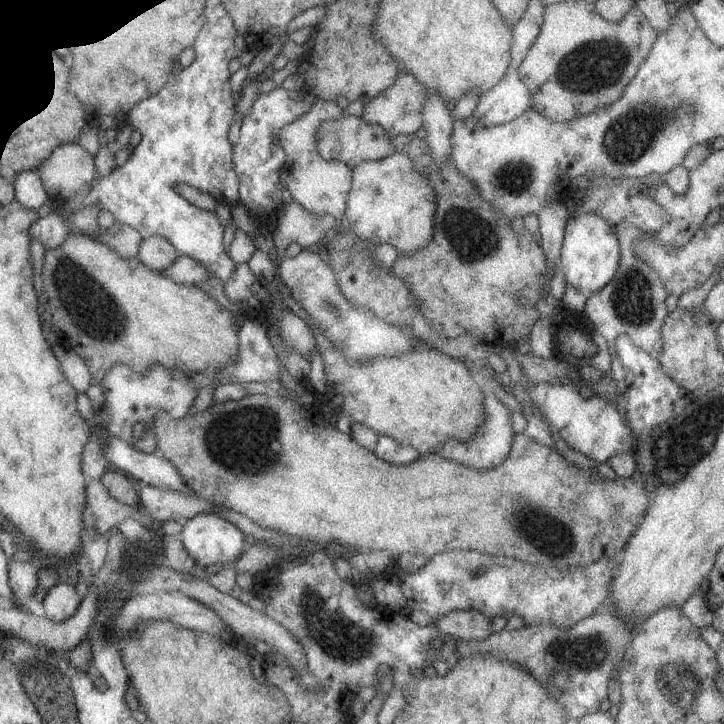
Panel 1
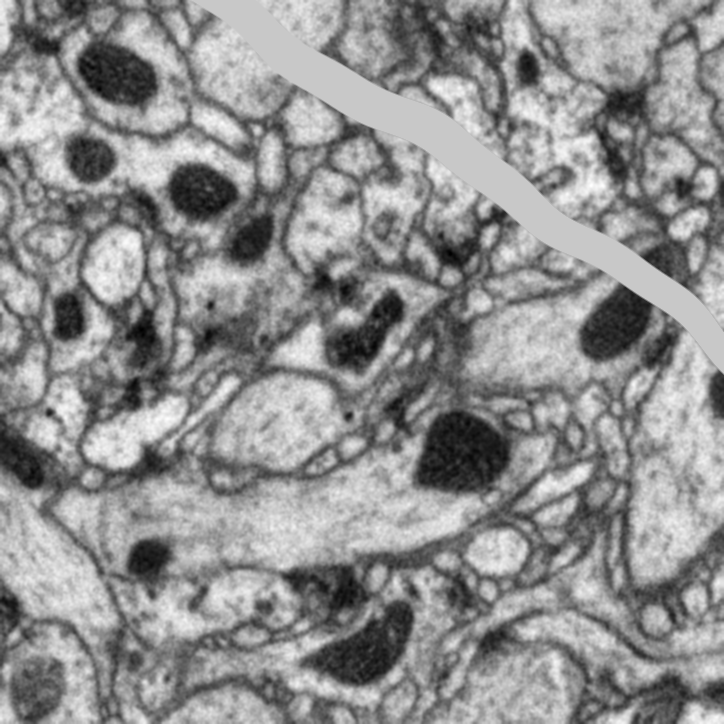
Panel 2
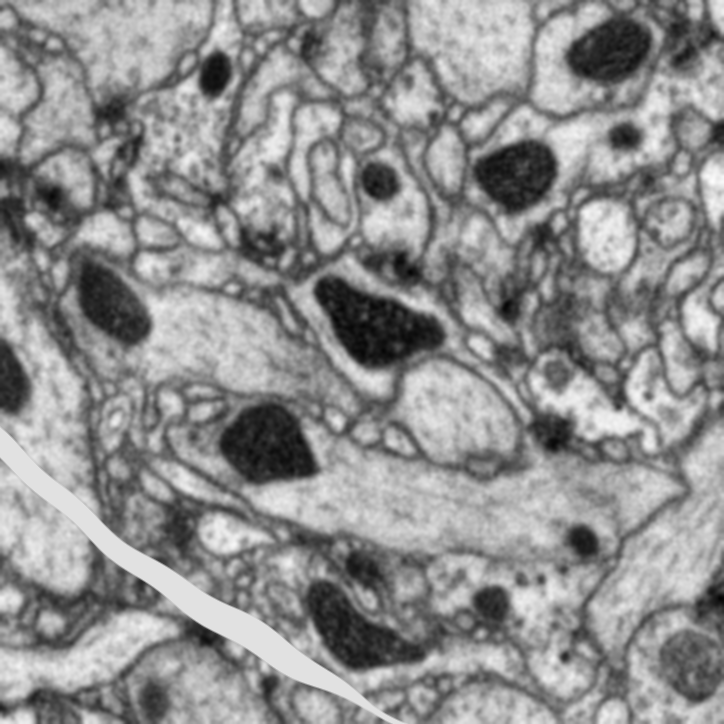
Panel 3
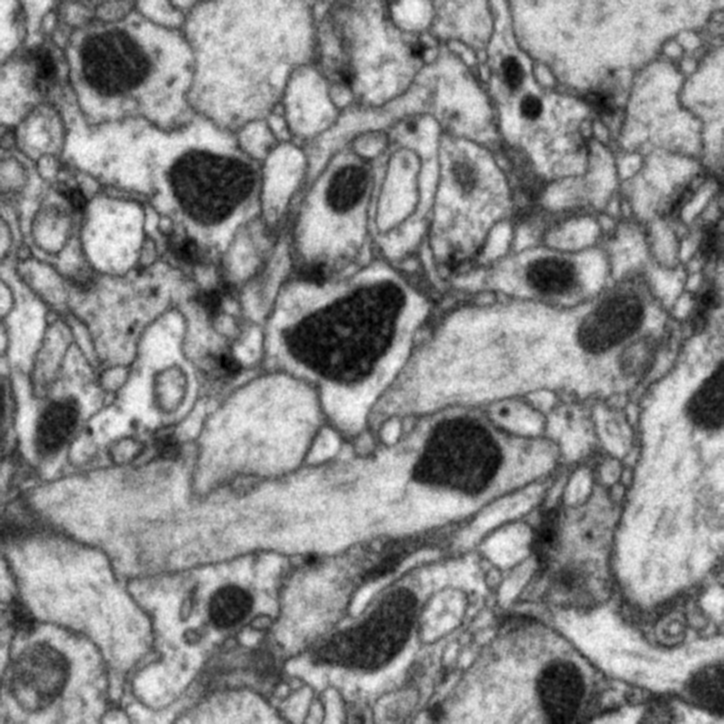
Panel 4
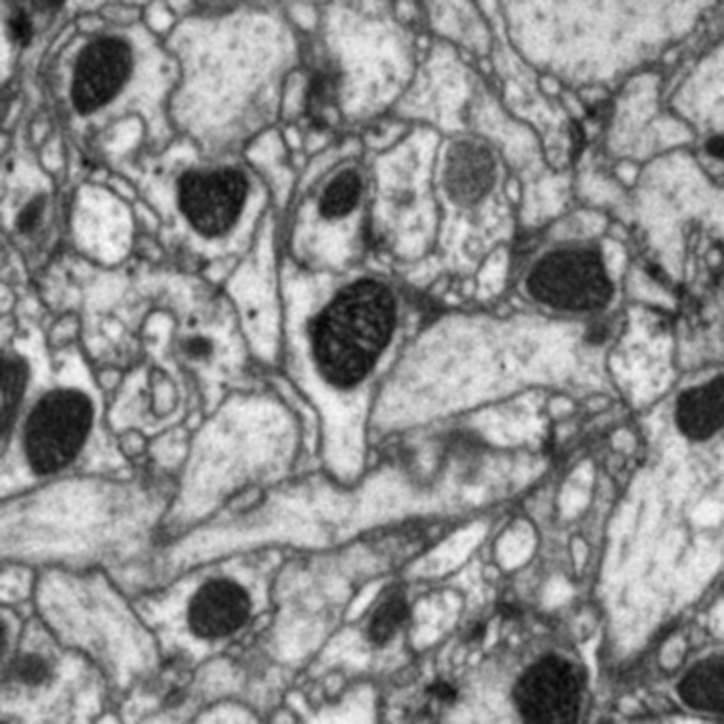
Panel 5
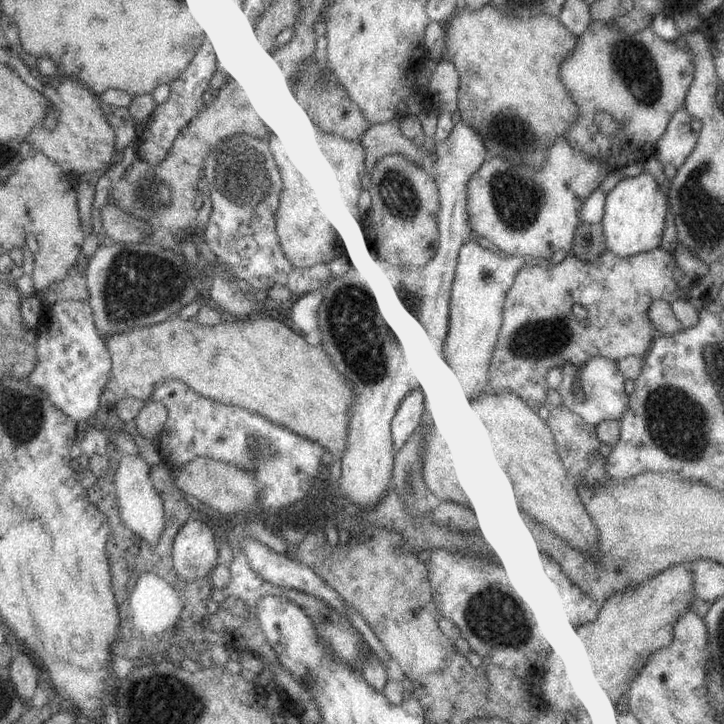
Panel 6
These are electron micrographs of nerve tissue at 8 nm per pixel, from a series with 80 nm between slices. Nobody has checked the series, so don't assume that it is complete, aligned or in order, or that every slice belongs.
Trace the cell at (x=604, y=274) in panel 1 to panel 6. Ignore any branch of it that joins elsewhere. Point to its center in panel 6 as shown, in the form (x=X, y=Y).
(x=634, y=215)

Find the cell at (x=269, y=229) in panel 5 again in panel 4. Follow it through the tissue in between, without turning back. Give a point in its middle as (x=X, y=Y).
(x=284, y=169)

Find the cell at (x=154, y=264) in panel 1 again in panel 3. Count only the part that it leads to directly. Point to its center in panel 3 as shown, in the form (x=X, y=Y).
(x=151, y=232)

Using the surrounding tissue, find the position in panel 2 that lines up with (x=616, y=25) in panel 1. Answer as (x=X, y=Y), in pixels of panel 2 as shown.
(x=99, y=36)

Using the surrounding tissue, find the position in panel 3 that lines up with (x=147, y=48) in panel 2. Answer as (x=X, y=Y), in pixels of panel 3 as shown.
(x=574, y=26)

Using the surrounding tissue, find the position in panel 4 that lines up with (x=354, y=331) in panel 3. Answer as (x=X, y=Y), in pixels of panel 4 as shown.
(x=372, y=336)

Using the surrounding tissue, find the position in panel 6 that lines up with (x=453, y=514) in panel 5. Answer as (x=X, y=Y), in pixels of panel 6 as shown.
(x=259, y=520)

